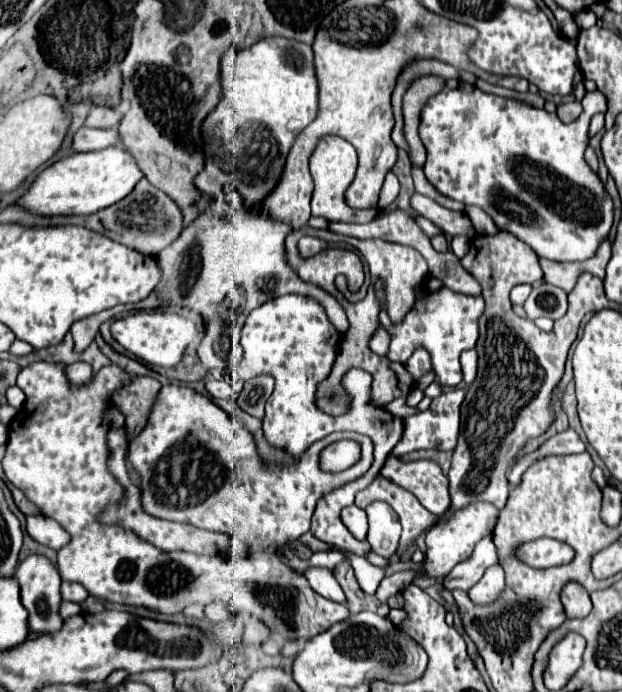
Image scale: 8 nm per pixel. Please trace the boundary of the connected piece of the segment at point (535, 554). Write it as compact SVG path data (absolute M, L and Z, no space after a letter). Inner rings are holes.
M540 538L523 544L517 550L517 556L533 568L551 568L557 564L569 564L575 556L575 550L566 543Z

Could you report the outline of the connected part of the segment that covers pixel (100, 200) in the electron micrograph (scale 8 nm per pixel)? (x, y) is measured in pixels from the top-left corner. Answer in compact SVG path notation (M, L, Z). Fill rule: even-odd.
M109 146L99 152L79 152L47 166L13 204L37 216L87 216L125 198L141 178L143 174L137 162L123 146Z

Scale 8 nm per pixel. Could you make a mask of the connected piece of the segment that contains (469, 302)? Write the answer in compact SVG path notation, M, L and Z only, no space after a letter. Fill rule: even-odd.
M439 290L439 292L429 294L429 298L425 298L425 302L421 302L421 306L415 304L411 308L411 312L405 314L401 324L391 322L383 307L379 313L379 322L391 336L387 358L393 362L405 364L415 348L423 348L431 356L433 370L439 378L439 384L457 386L463 380L459 354L463 350L475 348L475 342L479 338L477 320L483 314L483 306L485 306L485 302L481 296L475 298L475 296L465 296L465 294L457 294L451 290Z

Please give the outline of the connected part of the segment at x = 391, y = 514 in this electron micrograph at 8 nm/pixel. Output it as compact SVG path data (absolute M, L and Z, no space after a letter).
M373 502L365 512L369 516L367 542L371 544L371 550L389 558L397 550L401 536L401 524L397 522L395 510L387 502Z

